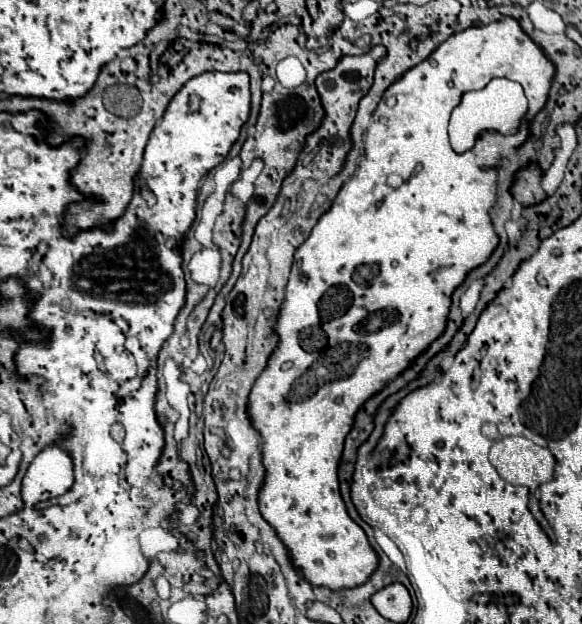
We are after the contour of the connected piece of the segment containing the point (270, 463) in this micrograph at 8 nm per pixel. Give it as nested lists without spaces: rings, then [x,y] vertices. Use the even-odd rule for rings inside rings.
[[[503,18],[497,22],[491,22],[487,26],[471,26],[463,32],[453,34],[449,40],[445,40],[427,60],[423,60],[421,64],[417,64],[415,68],[407,70],[403,74],[403,78],[399,78],[397,82],[393,82],[387,92],[383,94],[371,124],[367,128],[367,136],[365,136],[365,158],[359,162],[355,176],[339,190],[333,206],[319,218],[319,222],[315,224],[311,236],[297,248],[295,252],[295,262],[293,262],[293,270],[291,270],[291,278],[287,284],[287,296],[283,302],[283,308],[279,312],[279,320],[275,326],[275,332],[279,334],[279,346],[275,348],[267,368],[263,370],[263,374],[255,380],[253,390],[249,394],[249,416],[253,420],[253,426],[261,432],[261,450],[263,450],[263,464],[265,464],[265,484],[259,492],[259,508],[263,518],[277,530],[277,536],[281,538],[281,542],[287,546],[293,564],[303,572],[303,576],[315,584],[315,586],[325,586],[331,590],[339,590],[339,588],[351,588],[351,586],[359,586],[363,582],[367,582],[373,574],[373,570],[377,570],[379,566],[379,556],[373,550],[373,546],[367,540],[365,530],[351,520],[351,516],[347,514],[345,502],[341,498],[339,492],[339,460],[341,460],[341,446],[345,444],[345,434],[349,434],[349,430],[353,428],[353,414],[357,414],[357,410],[377,392],[381,392],[393,378],[397,378],[399,374],[403,374],[409,366],[413,366],[413,362],[431,346],[431,342],[435,342],[447,328],[447,320],[449,320],[449,308],[451,308],[451,294],[455,292],[457,286],[461,286],[467,278],[467,274],[485,264],[489,260],[489,256],[493,254],[493,250],[499,244],[499,236],[495,234],[493,222],[491,222],[491,210],[497,204],[497,164],[503,158],[503,150],[513,150],[517,146],[521,146],[521,142],[525,142],[525,138],[529,138],[529,124],[523,124],[519,128],[519,132],[515,136],[499,136],[499,134],[489,134],[483,136],[481,140],[477,140],[475,148],[465,152],[465,154],[455,154],[449,146],[447,140],[447,122],[449,122],[449,114],[451,110],[459,104],[459,96],[467,90],[477,90],[483,88],[483,84],[487,84],[491,78],[497,76],[505,76],[509,80],[517,80],[523,88],[525,88],[525,96],[529,100],[529,114],[537,114],[537,110],[541,110],[541,106],[545,106],[545,98],[549,96],[549,82],[553,82],[553,62],[549,62],[549,58],[545,58],[545,52],[541,50],[541,46],[537,46],[537,42],[533,42],[523,28],[519,26],[519,22],[515,18]],[[389,174],[399,174],[403,178],[403,184],[397,188],[387,186],[387,176]],[[299,270],[303,270],[309,280],[301,282],[299,280]]]

